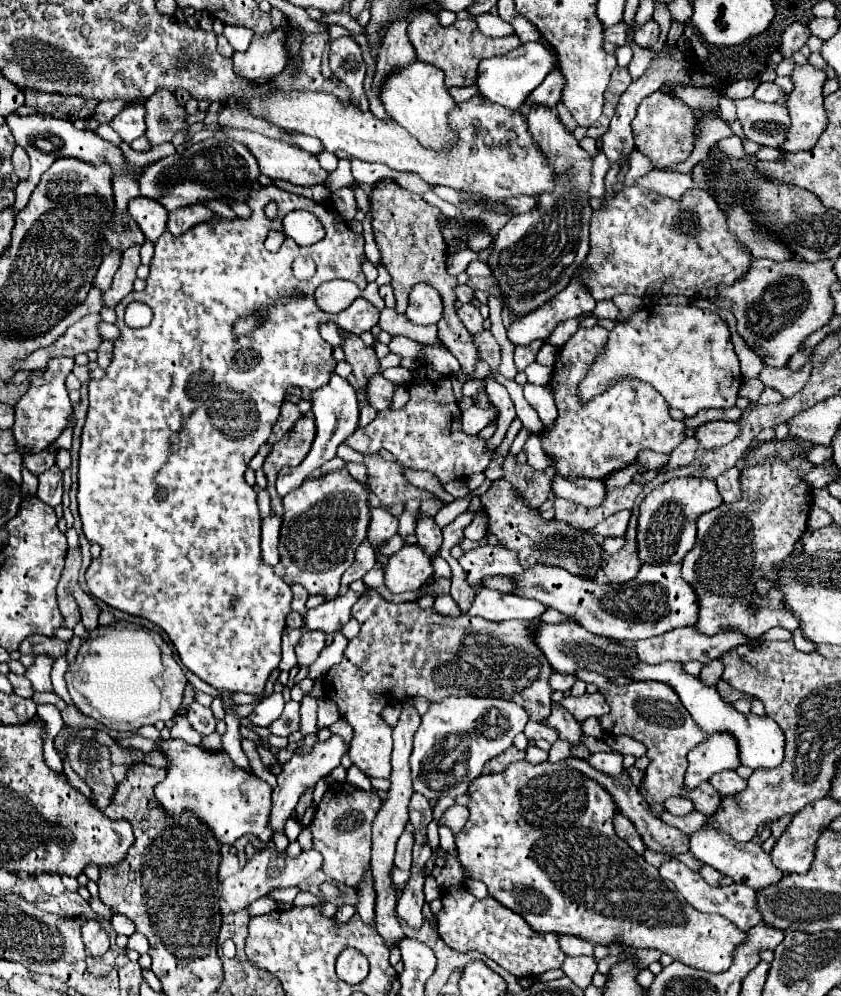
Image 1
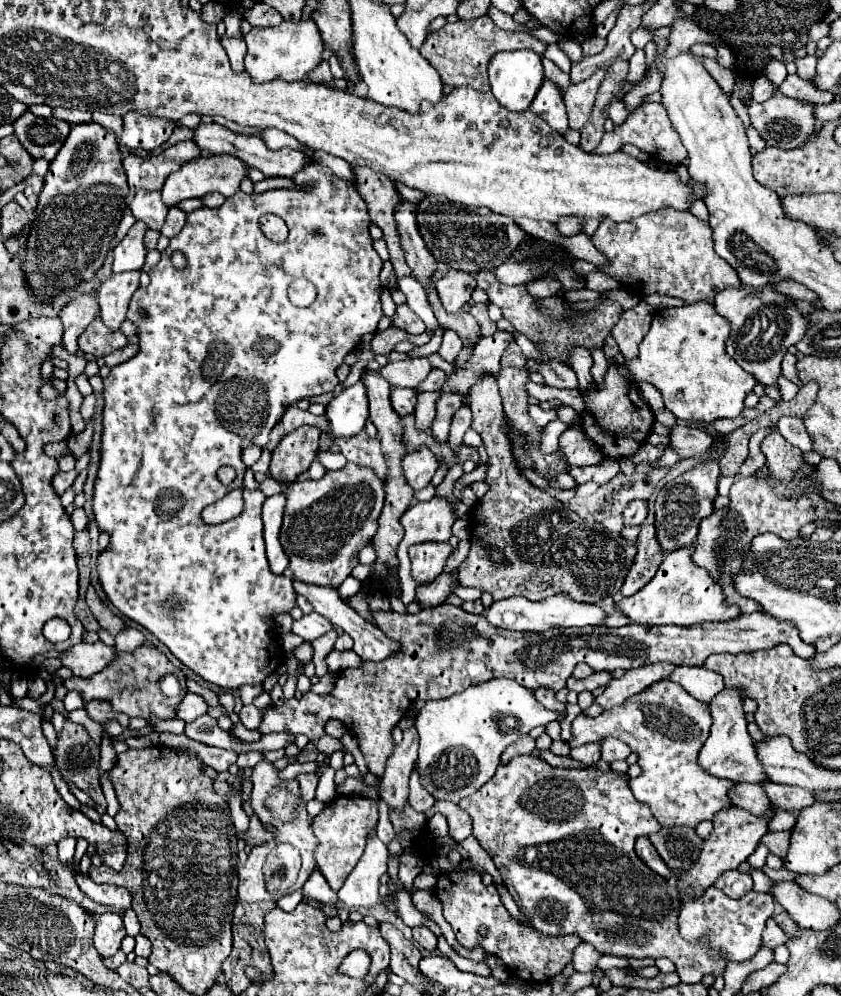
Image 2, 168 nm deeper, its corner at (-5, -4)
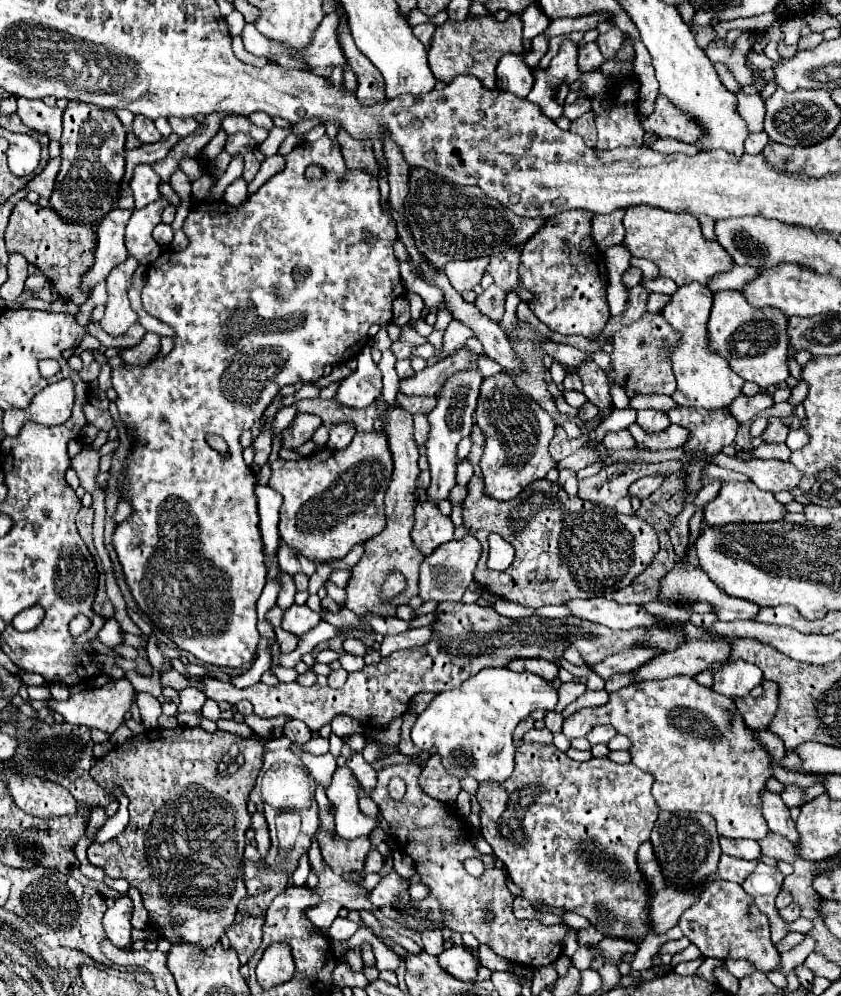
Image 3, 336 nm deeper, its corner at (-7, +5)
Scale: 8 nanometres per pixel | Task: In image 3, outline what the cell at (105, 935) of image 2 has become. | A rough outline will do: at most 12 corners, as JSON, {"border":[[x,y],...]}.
{"border":[[122,895],[104,915],[104,931],[120,949],[132,943],[132,899]]}

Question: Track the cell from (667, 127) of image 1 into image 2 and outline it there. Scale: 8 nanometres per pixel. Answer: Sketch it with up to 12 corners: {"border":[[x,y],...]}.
{"border":[[642,104],[604,134],[598,154],[634,144],[662,164],[688,152],[664,104]]}

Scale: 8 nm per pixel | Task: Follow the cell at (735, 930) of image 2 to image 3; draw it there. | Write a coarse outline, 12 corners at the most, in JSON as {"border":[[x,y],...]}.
{"border":[[714,879],[678,927],[706,957],[780,969],[768,917]]}

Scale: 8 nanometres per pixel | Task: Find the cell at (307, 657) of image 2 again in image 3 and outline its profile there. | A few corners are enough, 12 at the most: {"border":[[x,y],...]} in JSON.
{"border":[[276,627],[276,641],[282,653],[294,651],[298,637]]}

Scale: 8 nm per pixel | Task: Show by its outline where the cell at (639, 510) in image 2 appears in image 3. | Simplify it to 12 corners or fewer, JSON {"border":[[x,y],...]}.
{"border":[[648,475],[632,483],[628,493],[646,499],[664,481],[664,475]]}

